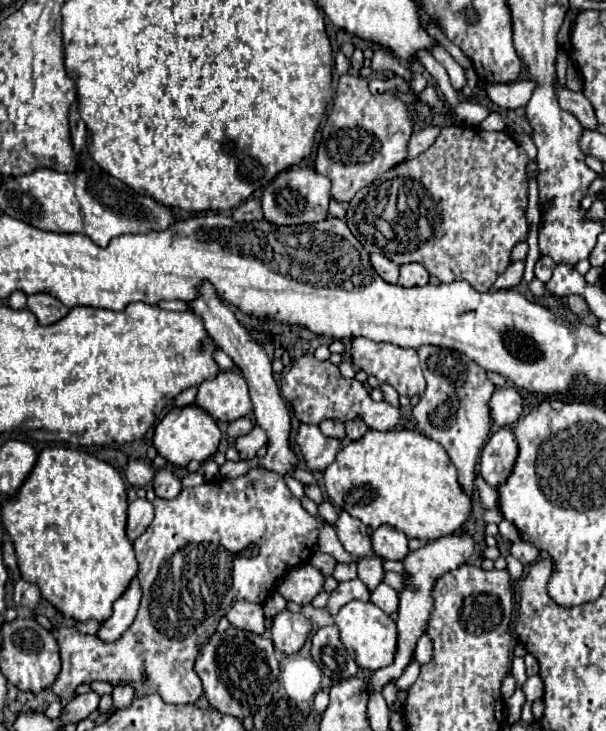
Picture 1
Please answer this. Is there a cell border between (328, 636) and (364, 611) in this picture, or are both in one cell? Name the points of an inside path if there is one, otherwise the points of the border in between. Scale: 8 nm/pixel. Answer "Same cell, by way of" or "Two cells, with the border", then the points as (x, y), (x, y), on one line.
Two cells, with the border (335, 625), (338, 627), (342, 644), (346, 647), (348, 654), (356, 661), (361, 671)

